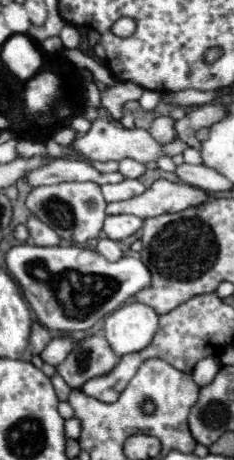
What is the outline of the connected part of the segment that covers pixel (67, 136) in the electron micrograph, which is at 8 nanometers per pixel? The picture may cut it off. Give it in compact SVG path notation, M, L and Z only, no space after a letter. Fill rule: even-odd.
M63 127L63 129L59 129L55 135L53 135L53 141L55 143L59 143L59 145L69 145L73 139L75 139L75 131L71 129L71 127Z

